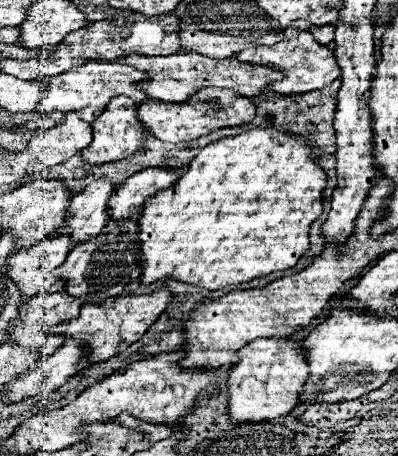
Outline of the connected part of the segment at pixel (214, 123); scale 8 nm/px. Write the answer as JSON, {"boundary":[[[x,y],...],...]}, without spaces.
{"boundary":[[[207,87],[207,91],[199,91],[199,95],[195,95],[195,99],[187,103],[155,103],[153,99],[149,99],[147,103],[139,105],[137,115],[157,139],[169,143],[183,143],[199,139],[215,129],[251,123],[255,117],[255,103],[251,99],[235,95],[233,91],[219,91],[217,87]]]}

